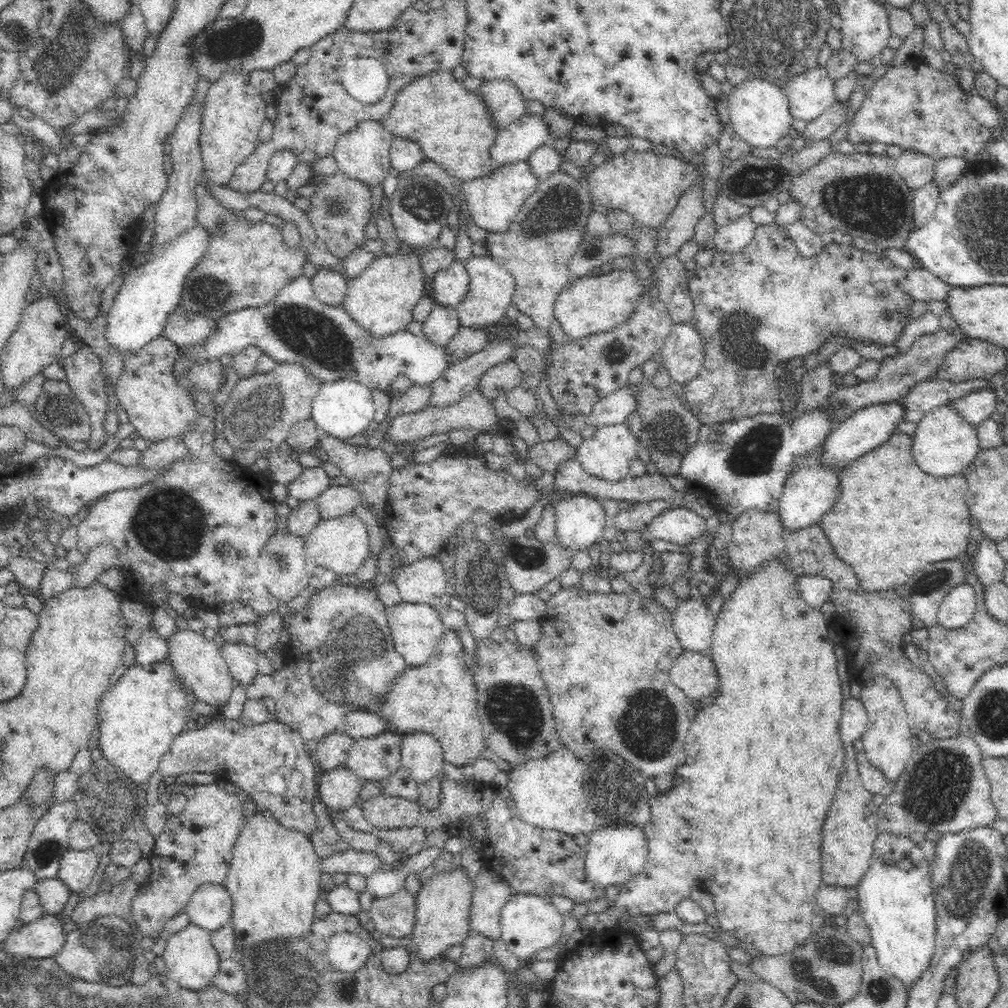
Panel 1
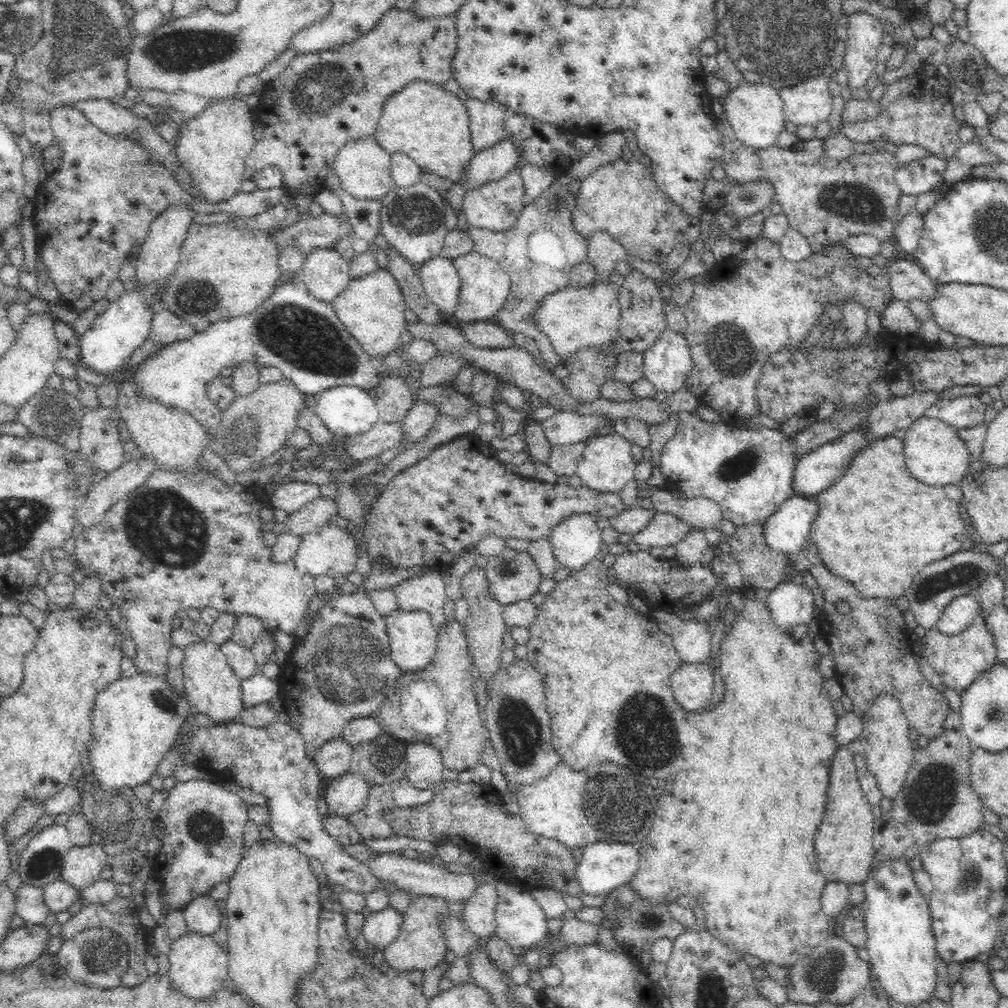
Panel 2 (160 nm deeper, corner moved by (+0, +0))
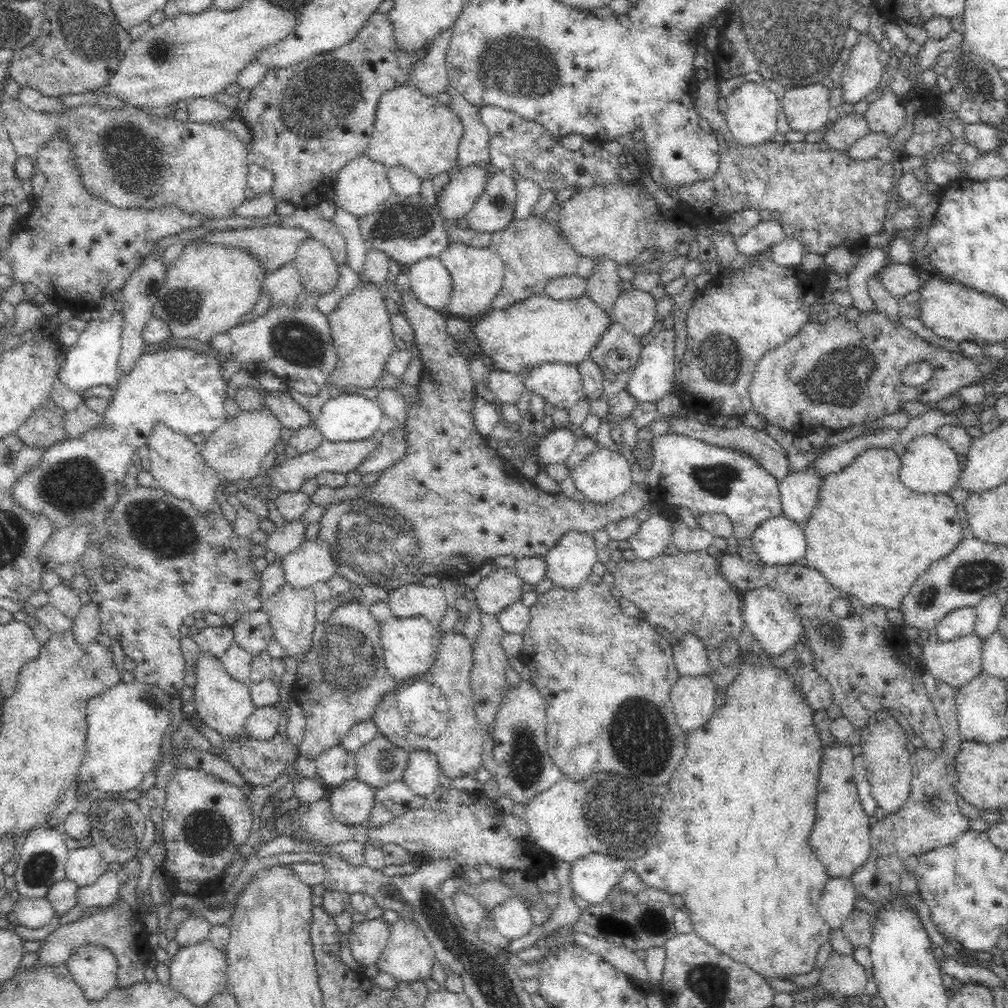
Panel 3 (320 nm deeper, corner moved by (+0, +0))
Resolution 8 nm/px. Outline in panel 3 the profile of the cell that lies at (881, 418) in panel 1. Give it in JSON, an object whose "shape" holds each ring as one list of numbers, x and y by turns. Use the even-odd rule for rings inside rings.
{"shape":[[810,466,799,472,788,473,779,482,781,514,785,514,787,518,804,528,818,502,824,479,826,477,822,477]]}

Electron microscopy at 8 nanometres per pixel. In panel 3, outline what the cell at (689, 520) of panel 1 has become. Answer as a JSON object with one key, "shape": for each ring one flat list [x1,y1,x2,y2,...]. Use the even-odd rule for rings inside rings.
{"shape":[[661,509,656,510,648,520,640,523,638,531,628,540,636,558,652,560,654,556,667,552,672,546,672,524,664,515,661,515]]}

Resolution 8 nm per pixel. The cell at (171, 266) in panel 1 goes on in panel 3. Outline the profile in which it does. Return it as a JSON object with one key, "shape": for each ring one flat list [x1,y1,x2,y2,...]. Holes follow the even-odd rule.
{"shape":[[115,311,115,313,110,317,109,320,103,321,102,319,103,319,103,317,101,315,97,314,95,317,92,318,92,320,90,322,87,323,87,326,84,329,84,331,79,333,79,337,78,337,77,341,75,342,75,344,73,344,71,347,67,347,65,349,66,364,64,364,64,367,61,368,57,372,57,377,63,382,64,386,66,386,66,388,68,388,68,390,70,390,70,392,76,393,80,396,83,394,83,392,88,390,88,388,92,388,94,386,102,386,102,384,106,384,106,386,114,387,114,386,116,386,117,382,119,381,119,379,121,377,119,368,118,368,118,357,119,357,119,354,121,351,121,332,122,332,122,327,123,327,124,315,123,315,123,312,120,313,120,311]]}

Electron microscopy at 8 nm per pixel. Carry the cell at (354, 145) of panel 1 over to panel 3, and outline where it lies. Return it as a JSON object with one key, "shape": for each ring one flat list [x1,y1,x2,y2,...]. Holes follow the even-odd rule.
{"shape":[[361,153,354,160,350,160,344,168,337,173,333,186,337,196,337,206,354,215,357,219,372,214,393,194,391,184,387,177,387,167,381,162,374,162,365,153]]}

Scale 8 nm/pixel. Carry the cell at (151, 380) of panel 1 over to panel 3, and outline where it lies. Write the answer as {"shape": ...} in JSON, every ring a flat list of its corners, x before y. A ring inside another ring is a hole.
{"shape":[[159,423,155,425,147,441,144,455,150,461,148,471,160,487,180,500,189,500,196,510,210,512,210,508,214,506,214,491,220,479,213,469,206,467,201,447,186,439,186,436,172,431,164,423]]}

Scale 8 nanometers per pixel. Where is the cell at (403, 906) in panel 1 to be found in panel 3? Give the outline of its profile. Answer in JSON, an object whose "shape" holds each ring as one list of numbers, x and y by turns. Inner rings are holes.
{"shape":[[381,917,351,926,349,948,362,969,380,958,390,937,390,927]]}

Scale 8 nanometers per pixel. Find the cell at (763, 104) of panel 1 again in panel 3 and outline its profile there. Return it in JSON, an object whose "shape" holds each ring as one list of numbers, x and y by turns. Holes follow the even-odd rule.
{"shape":[[744,82,740,88,736,88,730,96,727,96,726,100,728,106,726,109,727,125,736,141,748,146,773,140,774,134,777,132,776,123,778,112,780,112,780,100,763,82]]}

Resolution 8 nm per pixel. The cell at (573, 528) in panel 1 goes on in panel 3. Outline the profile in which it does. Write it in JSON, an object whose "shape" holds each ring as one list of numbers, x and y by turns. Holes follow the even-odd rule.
{"shape":[[578,531,568,532,545,554,545,577,552,580,554,587,565,588,566,590,582,586,586,582,586,578,589,578,590,573,599,568,596,549,595,539,593,539,592,534,588,532,578,533]]}

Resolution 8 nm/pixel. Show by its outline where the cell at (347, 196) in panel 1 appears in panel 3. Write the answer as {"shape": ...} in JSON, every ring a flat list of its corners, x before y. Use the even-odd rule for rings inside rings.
{"shape":[[278,224,243,229,214,230,206,233,204,236,198,237,200,237,201,240,205,240,205,242,211,242,212,244,223,244,224,246,245,248,247,252,253,254,253,257,267,274,278,269,281,265,292,263,295,259,295,252,298,250,298,245,301,245,302,241,310,236,301,228]]}

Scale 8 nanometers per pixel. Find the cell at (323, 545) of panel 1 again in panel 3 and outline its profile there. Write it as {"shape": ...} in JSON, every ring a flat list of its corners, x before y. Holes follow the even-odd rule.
{"shape":[[306,540,294,552,283,557,281,562,283,562,281,565,283,566,285,582,292,588,313,587,318,582,327,582,337,574,337,564,334,562,330,548,324,543,318,543,318,540]]}

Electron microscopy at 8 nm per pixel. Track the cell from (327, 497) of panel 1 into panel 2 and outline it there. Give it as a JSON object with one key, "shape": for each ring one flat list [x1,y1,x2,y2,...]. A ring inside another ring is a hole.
{"shape":[[320,496,288,516,285,520,285,532,304,537,328,523,337,514,337,507,336,500]]}

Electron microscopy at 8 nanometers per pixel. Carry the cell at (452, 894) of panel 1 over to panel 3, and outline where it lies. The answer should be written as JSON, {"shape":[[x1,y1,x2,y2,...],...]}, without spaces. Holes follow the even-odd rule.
{"shape":[[399,919,391,925,386,947,375,963,398,983,411,983,431,978,435,958,423,930,410,919]]}

